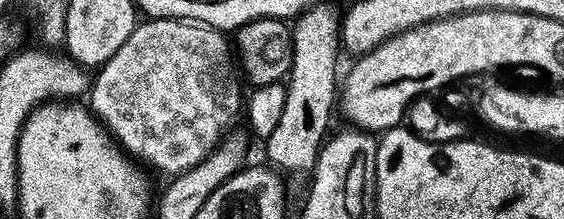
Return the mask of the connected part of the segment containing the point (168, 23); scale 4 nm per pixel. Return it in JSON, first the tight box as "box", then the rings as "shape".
{"box":[88,18,244,177],"shape":[[[147,18],[146,22],[135,24],[132,35],[124,41],[124,45],[116,51],[116,55],[112,59],[103,64],[97,72],[93,74],[92,84],[88,90],[88,108],[99,121],[102,122],[106,131],[110,133],[119,146],[130,154],[139,162],[146,162],[154,168],[168,173],[170,177],[179,176],[190,170],[192,167],[200,164],[204,158],[211,153],[217,146],[225,134],[233,125],[231,125],[236,116],[241,116],[244,109],[244,93],[242,97],[242,89],[240,83],[234,73],[236,65],[231,44],[227,43],[227,37],[221,30],[214,29],[208,25],[199,22],[190,22],[183,18]]]}

